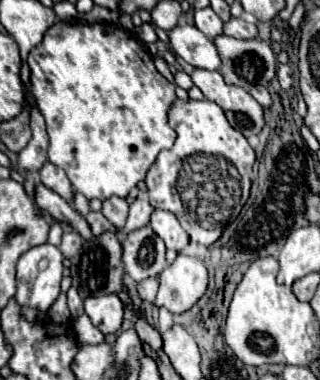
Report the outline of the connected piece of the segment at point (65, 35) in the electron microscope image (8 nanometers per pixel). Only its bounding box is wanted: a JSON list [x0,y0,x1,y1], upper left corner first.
[28,18,176,199]

